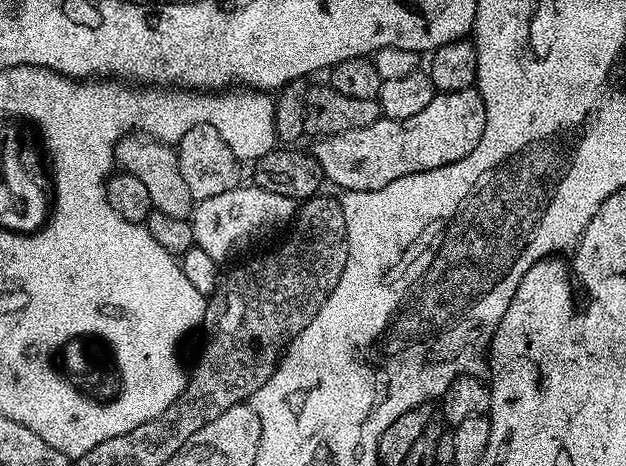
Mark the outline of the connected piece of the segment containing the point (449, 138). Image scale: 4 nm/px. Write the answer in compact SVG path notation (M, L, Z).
M475 87L457 92L439 92L414 118L405 120L375 120L370 126L362 126L362 130L346 130L342 134L322 136L310 148L318 166L322 166L325 181L329 185L337 184L344 192L365 192L366 190L382 190L382 186L390 186L398 178L406 178L406 174L418 174L426 170L434 170L438 166L446 166L450 162L458 162L458 158L466 158L474 146L482 138L482 130L486 130L486 106L482 102Z

